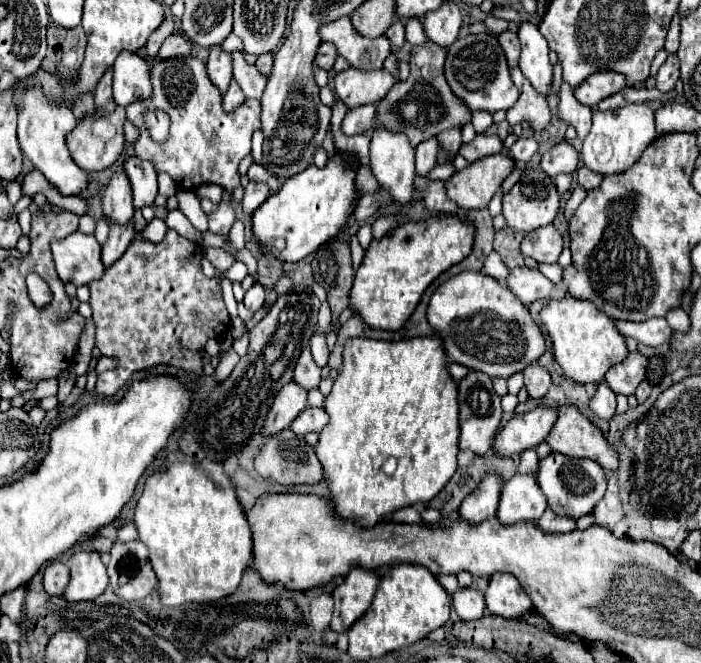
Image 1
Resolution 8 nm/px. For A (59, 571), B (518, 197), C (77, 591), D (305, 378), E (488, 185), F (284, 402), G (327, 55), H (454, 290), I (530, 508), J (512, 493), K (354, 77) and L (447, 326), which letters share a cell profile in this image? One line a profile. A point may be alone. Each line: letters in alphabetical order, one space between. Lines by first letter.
A
B
C
D
E
F
G
H L
I J
K

